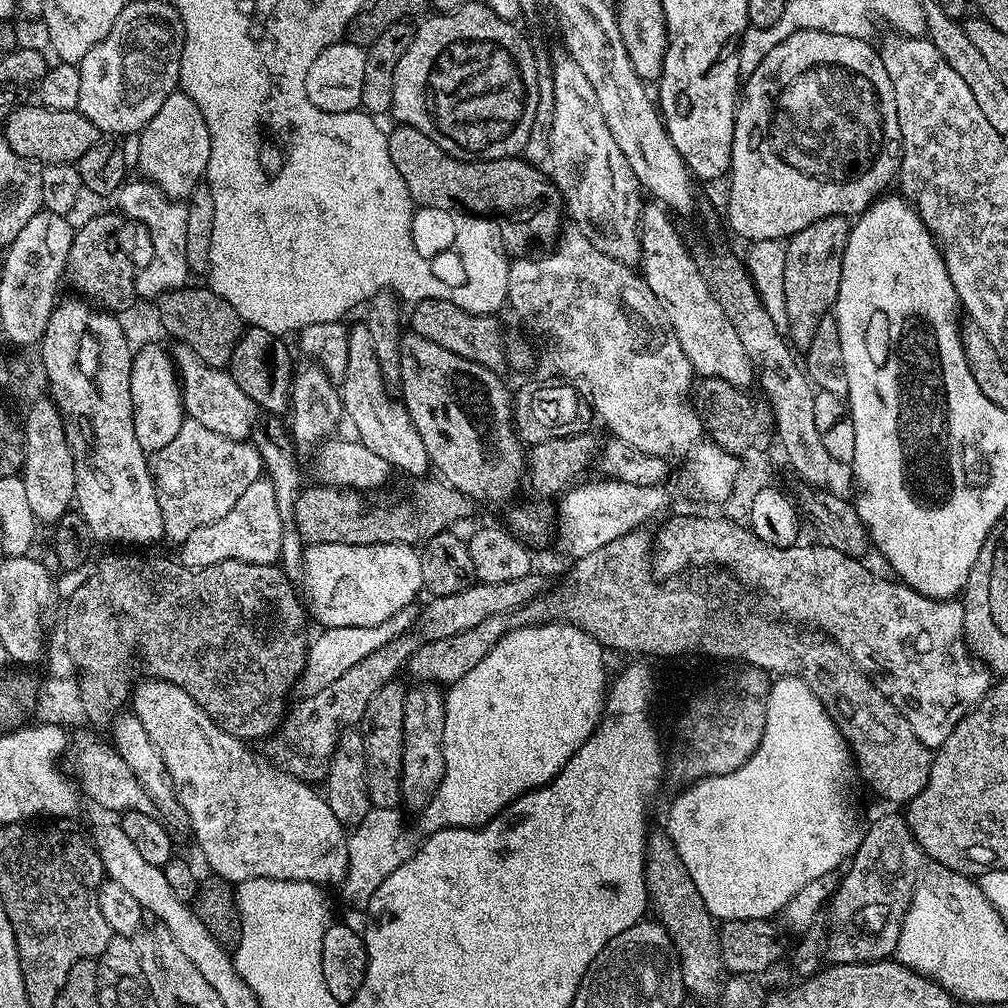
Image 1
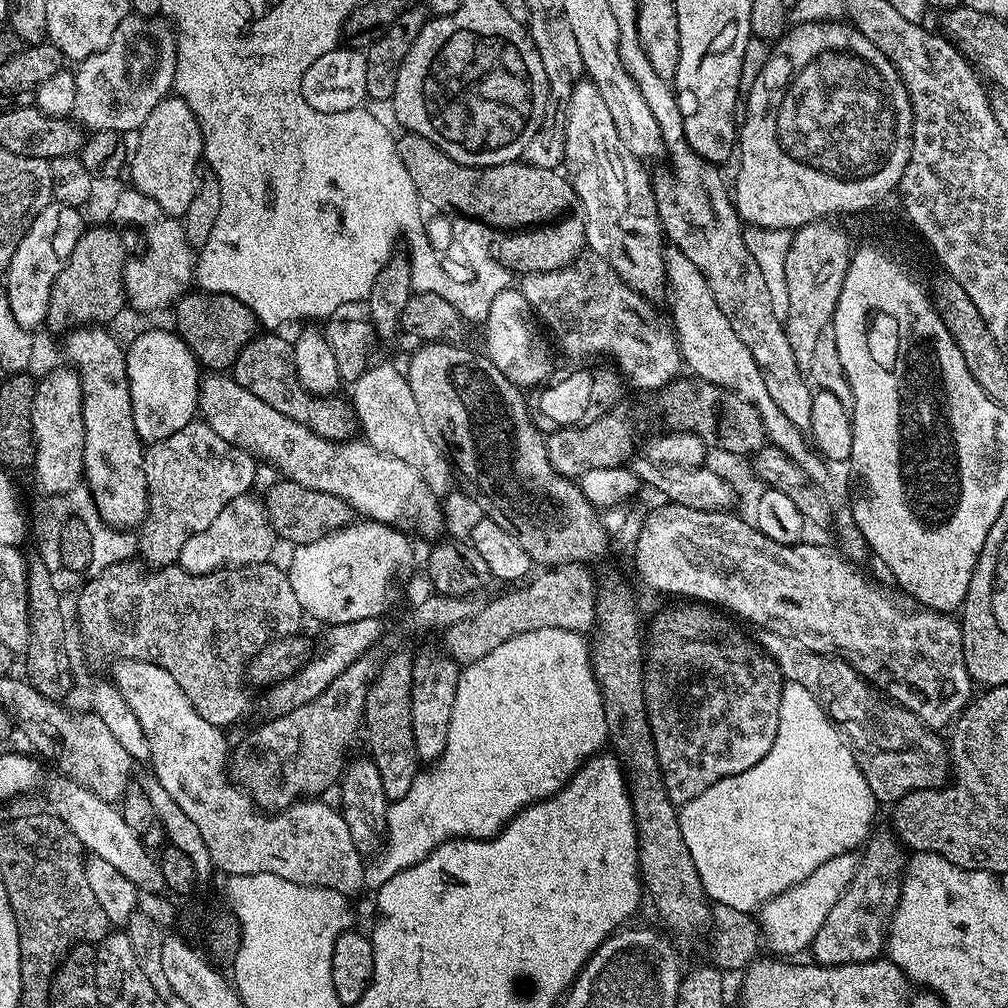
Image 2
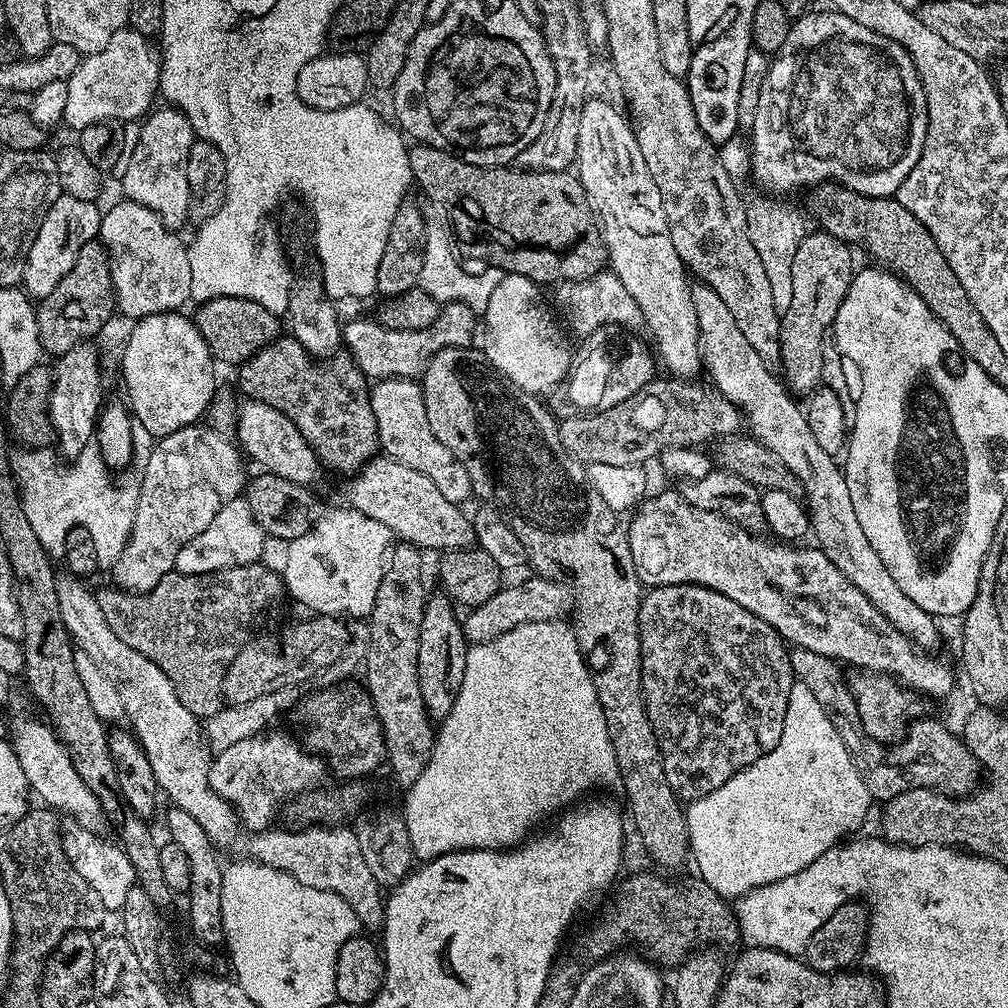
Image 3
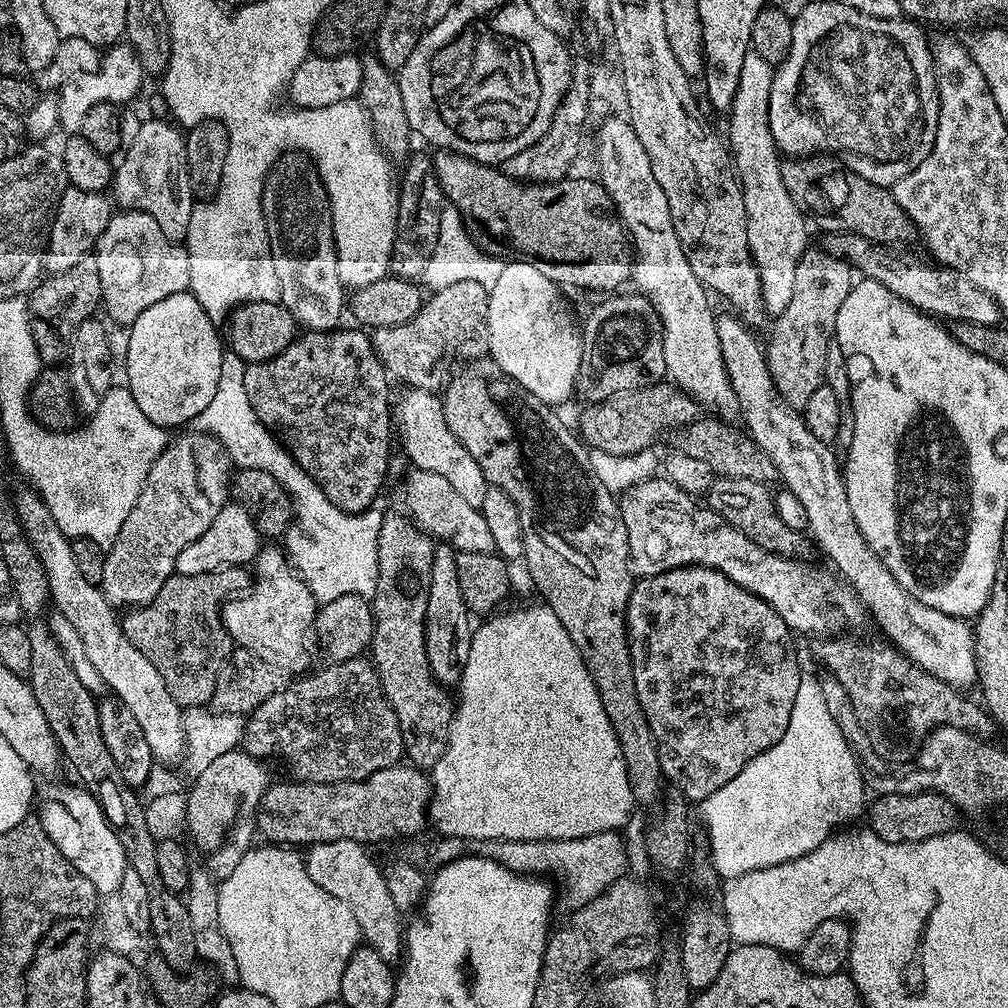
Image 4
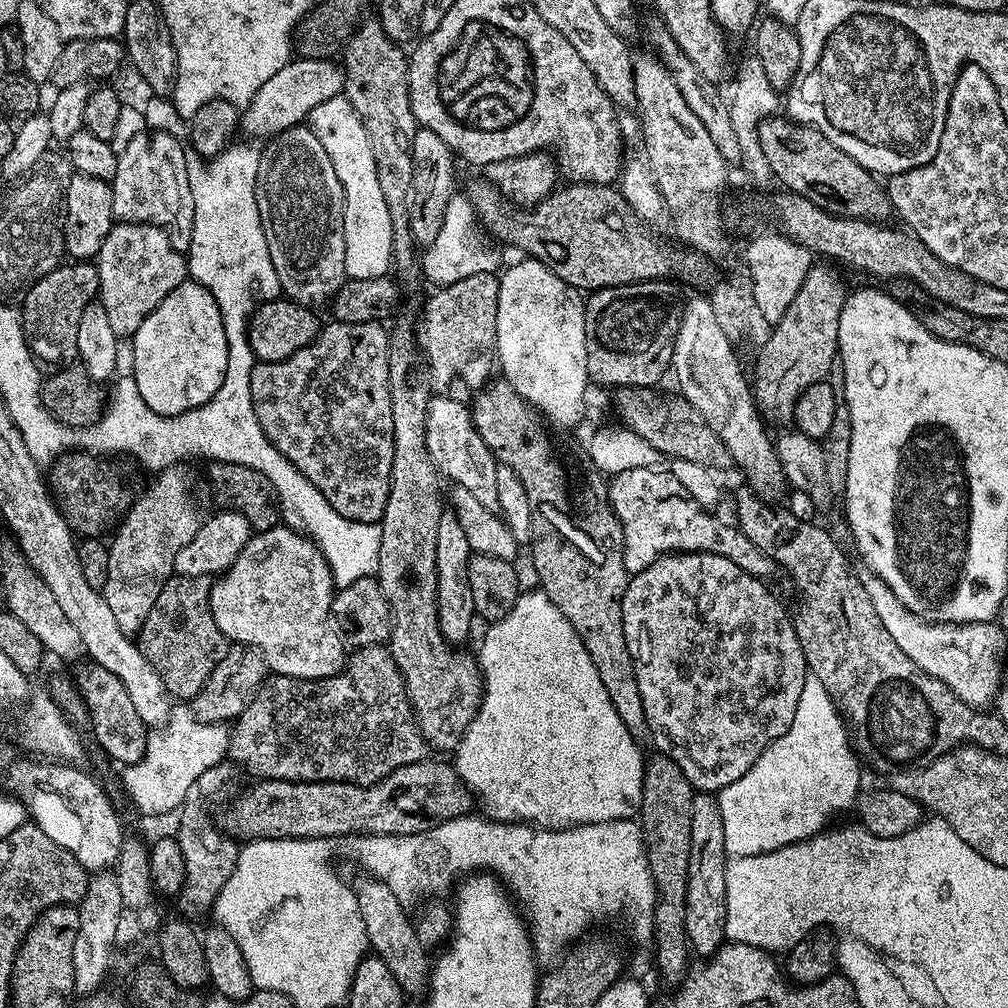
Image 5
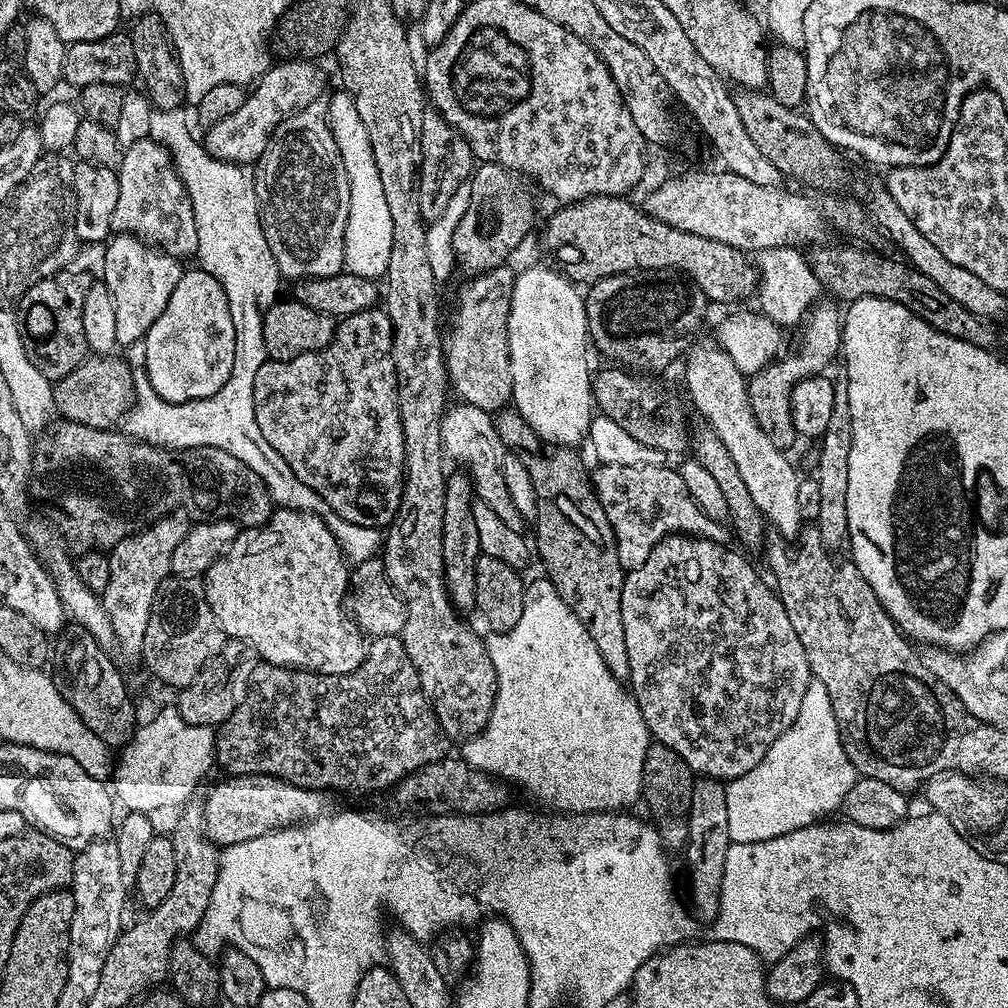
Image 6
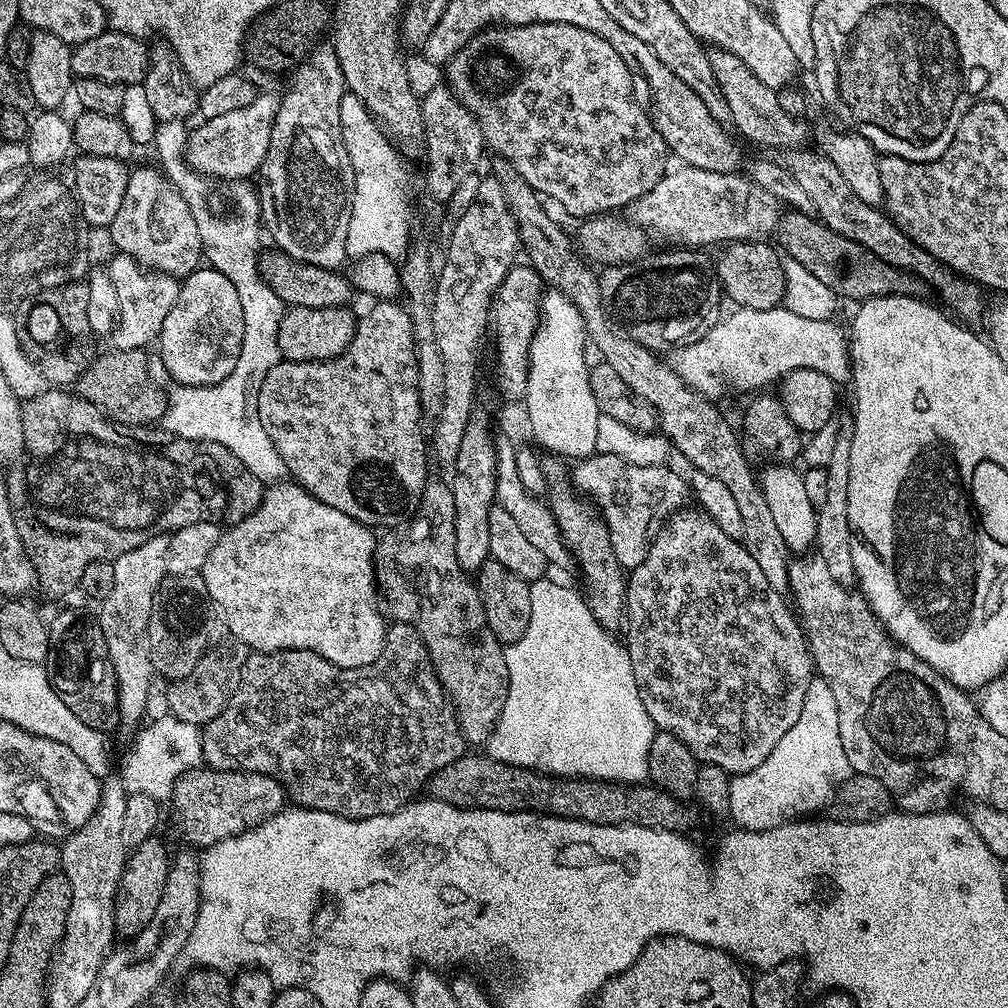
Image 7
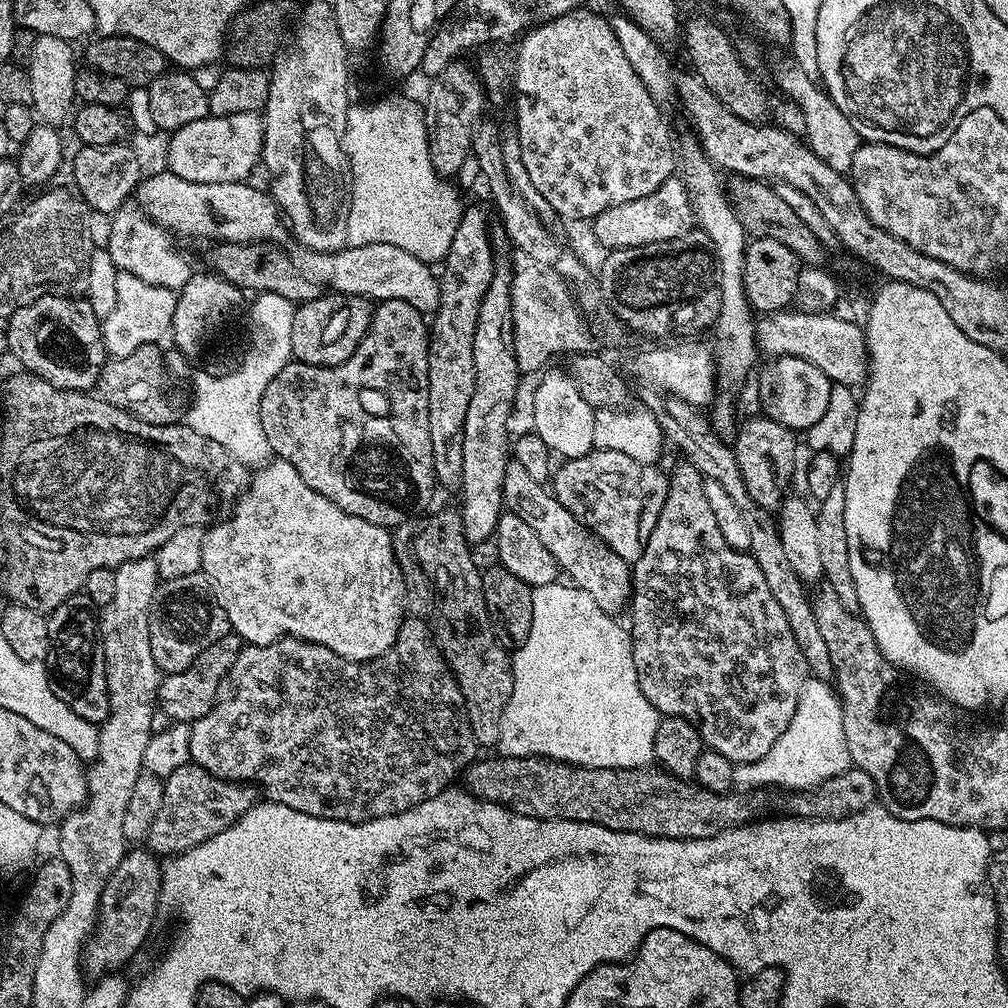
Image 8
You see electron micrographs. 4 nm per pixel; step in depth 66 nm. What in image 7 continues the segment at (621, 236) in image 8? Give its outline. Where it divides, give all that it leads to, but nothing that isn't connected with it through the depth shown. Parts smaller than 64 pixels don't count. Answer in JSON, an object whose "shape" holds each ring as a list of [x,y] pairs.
{"shape":[[[683,163],[676,167],[678,168],[669,167],[654,187],[646,190],[642,198],[638,198],[626,209],[631,223],[647,232],[649,237],[661,236],[662,239],[674,243],[671,245],[688,249],[704,248],[707,244],[723,245],[725,242],[764,242],[769,239],[768,235],[772,236],[777,231],[782,220],[781,202],[766,190],[756,187],[747,175],[737,174],[735,171],[715,173],[714,170],[702,170]]]}

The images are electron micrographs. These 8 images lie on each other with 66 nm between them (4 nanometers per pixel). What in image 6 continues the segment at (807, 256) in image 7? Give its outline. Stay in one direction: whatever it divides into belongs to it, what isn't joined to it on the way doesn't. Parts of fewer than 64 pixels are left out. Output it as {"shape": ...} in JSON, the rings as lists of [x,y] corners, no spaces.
{"shape":[[[830,244],[815,247],[809,255],[809,264],[821,287],[836,296],[834,298],[837,301],[844,300],[849,304],[862,297],[882,297],[883,300],[906,306],[932,328],[950,337],[970,342],[971,345],[988,351],[997,347],[998,326],[995,321],[966,310],[911,264],[899,259],[892,261],[884,256],[876,257],[846,244]]]}

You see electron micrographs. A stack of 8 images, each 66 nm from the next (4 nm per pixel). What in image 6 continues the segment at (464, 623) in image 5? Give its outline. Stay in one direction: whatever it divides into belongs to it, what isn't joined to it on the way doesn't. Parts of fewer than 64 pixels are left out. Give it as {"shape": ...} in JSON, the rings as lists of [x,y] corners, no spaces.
{"shape":[[[467,475],[447,477],[444,486],[444,513],[442,514],[442,562],[444,584],[448,587],[449,601],[457,609],[475,609],[476,606],[476,559],[480,557],[478,526],[474,526],[474,489]]]}

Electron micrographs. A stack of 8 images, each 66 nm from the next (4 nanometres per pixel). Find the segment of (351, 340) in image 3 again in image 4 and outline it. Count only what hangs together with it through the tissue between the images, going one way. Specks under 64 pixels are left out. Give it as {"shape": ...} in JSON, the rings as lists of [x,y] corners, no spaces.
{"shape":[[[458,282],[450,288],[435,291],[417,315],[402,326],[378,328],[373,331],[372,344],[384,369],[407,387],[424,389],[431,385],[432,368],[452,348],[470,342],[485,331],[488,313],[488,290],[478,282]]]}

